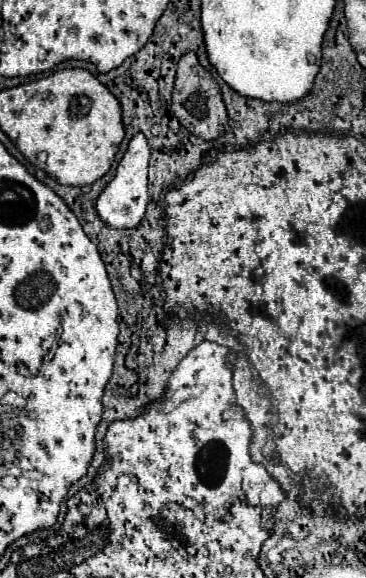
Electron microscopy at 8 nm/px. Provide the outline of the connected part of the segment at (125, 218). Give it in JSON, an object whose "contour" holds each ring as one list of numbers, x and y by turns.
{"contour":[[135,134,129,142,125,156,121,158,121,162,117,166,115,178,107,184,107,188,101,192,101,196,97,200,97,212,105,224,109,224,113,228,135,228,141,222,145,208,149,204,149,196,147,196,147,164,149,164,149,160,150,148,147,146,145,136]]}

